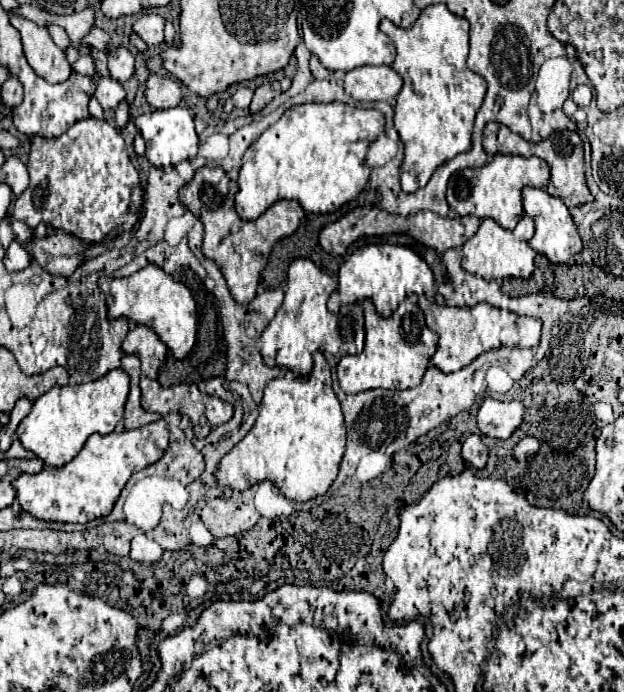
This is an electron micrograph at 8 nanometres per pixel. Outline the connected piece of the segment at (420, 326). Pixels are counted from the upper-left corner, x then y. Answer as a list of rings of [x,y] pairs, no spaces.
[[[364,300],[362,308],[365,320],[364,349],[358,356],[344,356],[338,362],[336,374],[340,388],[346,394],[358,394],[362,390],[372,390],[372,388],[406,390],[418,386],[438,344],[438,336],[428,330],[422,310],[416,306],[414,324],[402,324],[402,320],[400,318],[396,320],[394,316],[382,318],[374,310],[372,300]]]

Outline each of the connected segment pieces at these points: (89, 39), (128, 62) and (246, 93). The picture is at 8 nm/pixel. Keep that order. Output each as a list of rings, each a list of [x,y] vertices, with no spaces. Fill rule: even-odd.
[[[92,28],[90,34],[84,38],[84,44],[90,46],[90,48],[96,48],[96,50],[102,50],[102,52],[108,52],[110,50],[110,34],[100,30],[100,28]]]
[[[124,46],[114,48],[108,54],[108,70],[110,70],[110,76],[118,82],[130,80],[134,74],[134,56],[130,54],[130,50]]]
[[[238,88],[232,94],[232,102],[234,102],[236,108],[248,108],[250,100],[252,100],[252,90],[250,88]]]

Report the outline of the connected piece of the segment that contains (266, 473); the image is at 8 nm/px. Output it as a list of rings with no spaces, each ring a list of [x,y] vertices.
[[[320,352],[314,354],[314,370],[306,378],[286,372],[264,388],[260,414],[252,430],[222,460],[216,472],[218,484],[246,490],[254,482],[270,480],[280,492],[296,502],[322,496],[338,476],[344,456],[346,428],[340,402],[332,390],[330,368]]]

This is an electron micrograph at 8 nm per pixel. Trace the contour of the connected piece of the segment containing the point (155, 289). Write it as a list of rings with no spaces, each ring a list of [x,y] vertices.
[[[150,264],[128,278],[110,278],[106,282],[106,304],[110,320],[124,316],[136,324],[148,326],[168,346],[176,360],[186,359],[192,352],[199,321],[196,302],[190,290],[182,282],[176,282],[162,268]]]

